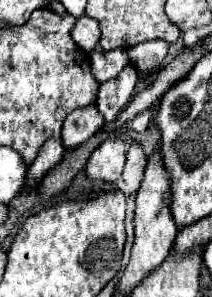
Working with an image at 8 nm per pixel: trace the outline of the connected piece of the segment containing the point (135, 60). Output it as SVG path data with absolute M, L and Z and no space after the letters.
M147 40L143 44L137 44L135 48L129 48L127 54L129 54L131 66L147 72L157 68L163 62L163 58L167 56L167 50L169 50L169 44L165 40Z

